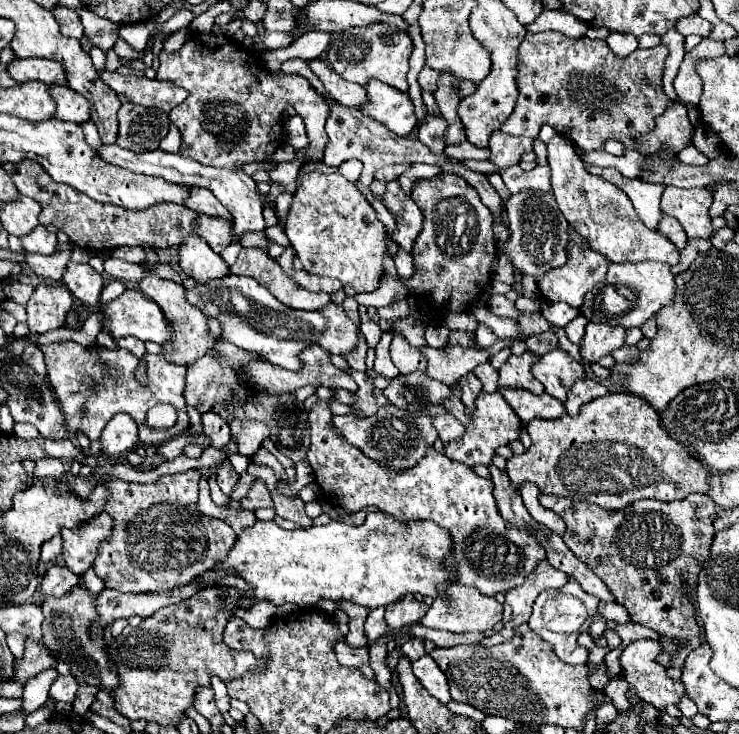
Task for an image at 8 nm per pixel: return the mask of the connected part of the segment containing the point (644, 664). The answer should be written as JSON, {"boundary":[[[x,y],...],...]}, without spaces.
{"boundary":[[[637,640],[637,642],[631,642],[623,650],[623,654],[621,654],[621,668],[627,672],[627,680],[631,682],[631,686],[635,688],[637,696],[643,702],[647,702],[647,704],[651,704],[651,706],[655,706],[659,710],[665,710],[671,704],[679,706],[679,702],[687,694],[687,690],[683,688],[681,680],[669,678],[667,668],[657,662],[657,656],[661,652],[663,652],[663,648],[661,648],[661,644],[657,640]]]}

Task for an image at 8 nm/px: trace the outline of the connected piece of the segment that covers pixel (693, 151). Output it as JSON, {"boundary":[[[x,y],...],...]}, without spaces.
{"boundary":[[[687,146],[685,150],[681,150],[677,154],[679,162],[685,162],[685,164],[693,164],[693,166],[705,166],[709,160],[695,148],[695,146]]]}

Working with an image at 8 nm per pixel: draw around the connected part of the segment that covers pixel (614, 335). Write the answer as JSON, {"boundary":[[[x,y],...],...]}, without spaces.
{"boundary":[[[589,322],[585,328],[585,338],[581,340],[583,360],[593,364],[601,356],[607,356],[613,350],[621,348],[625,344],[625,332],[627,332],[627,328],[623,328],[623,326]]]}

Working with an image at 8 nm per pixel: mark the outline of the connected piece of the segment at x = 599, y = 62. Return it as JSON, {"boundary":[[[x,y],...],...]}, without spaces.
{"boundary":[[[527,32],[523,42],[519,44],[519,60],[517,60],[517,88],[519,98],[513,116],[501,126],[503,132],[515,136],[531,136],[539,134],[543,124],[553,126],[559,134],[567,136],[573,144],[585,150],[599,150],[607,138],[619,140],[625,146],[635,150],[633,136],[643,134],[655,126],[655,118],[665,112],[669,106],[669,98],[663,92],[663,70],[667,58],[667,46],[659,44],[655,48],[637,48],[627,58],[617,58],[605,40],[591,38],[567,38],[561,32]]]}

